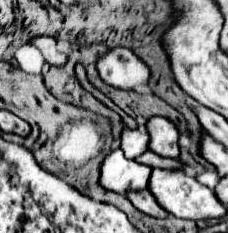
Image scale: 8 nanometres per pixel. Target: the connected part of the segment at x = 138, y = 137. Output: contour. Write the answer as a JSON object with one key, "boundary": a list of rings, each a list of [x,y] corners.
{"boundary":[[[124,128],[122,134],[120,134],[120,148],[124,152],[126,158],[138,158],[142,152],[146,152],[146,130],[130,130],[130,128]]]}

